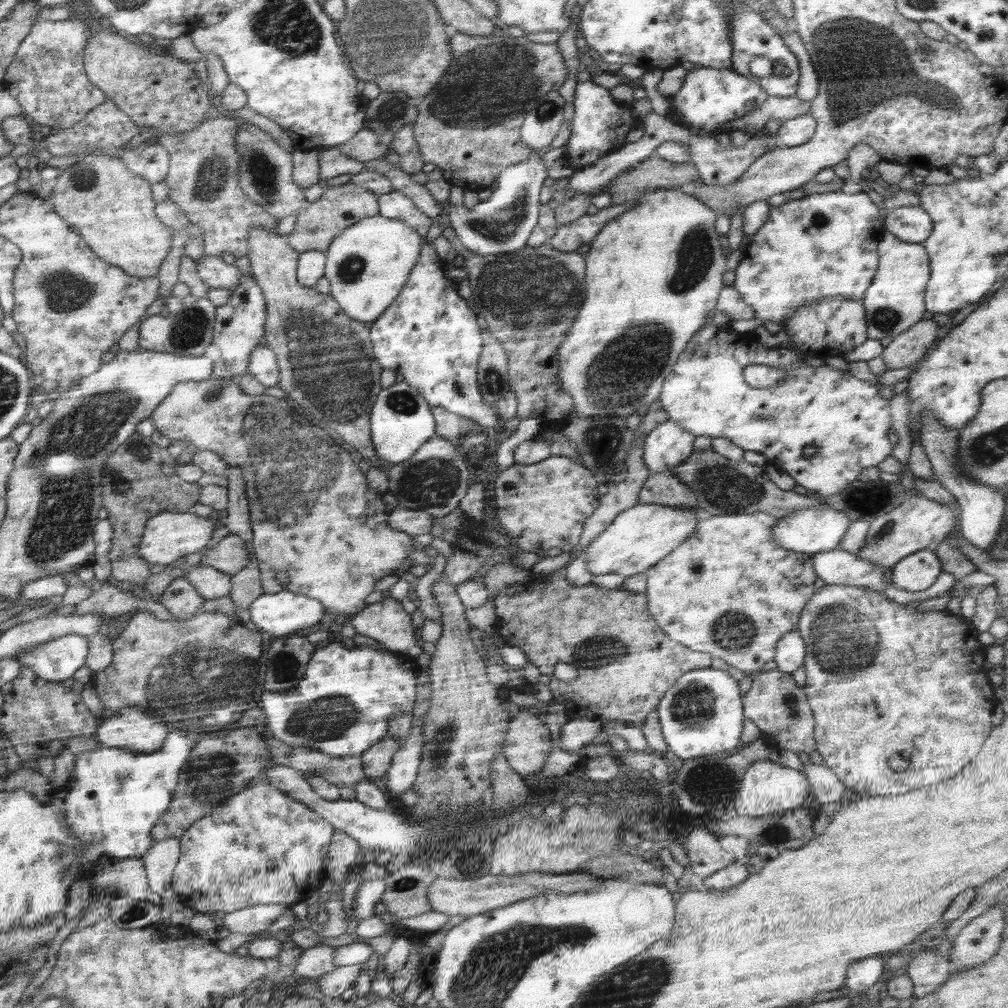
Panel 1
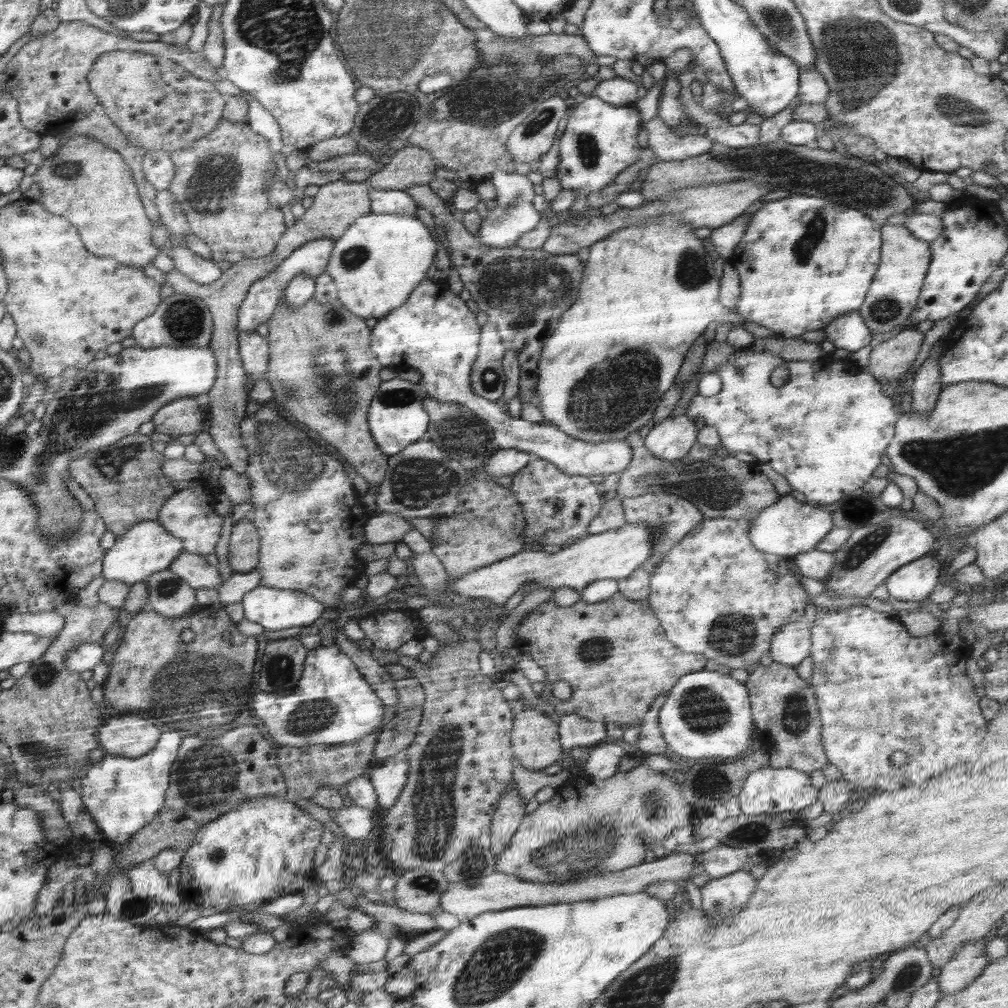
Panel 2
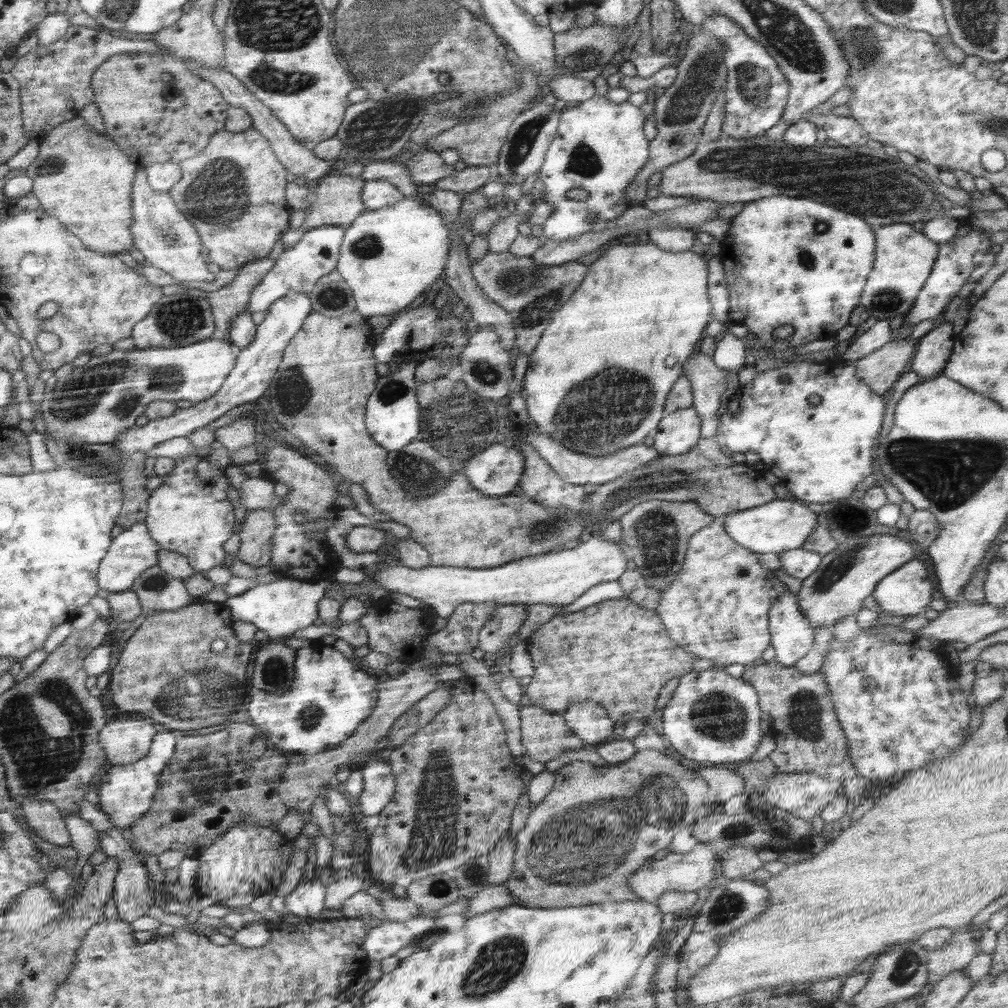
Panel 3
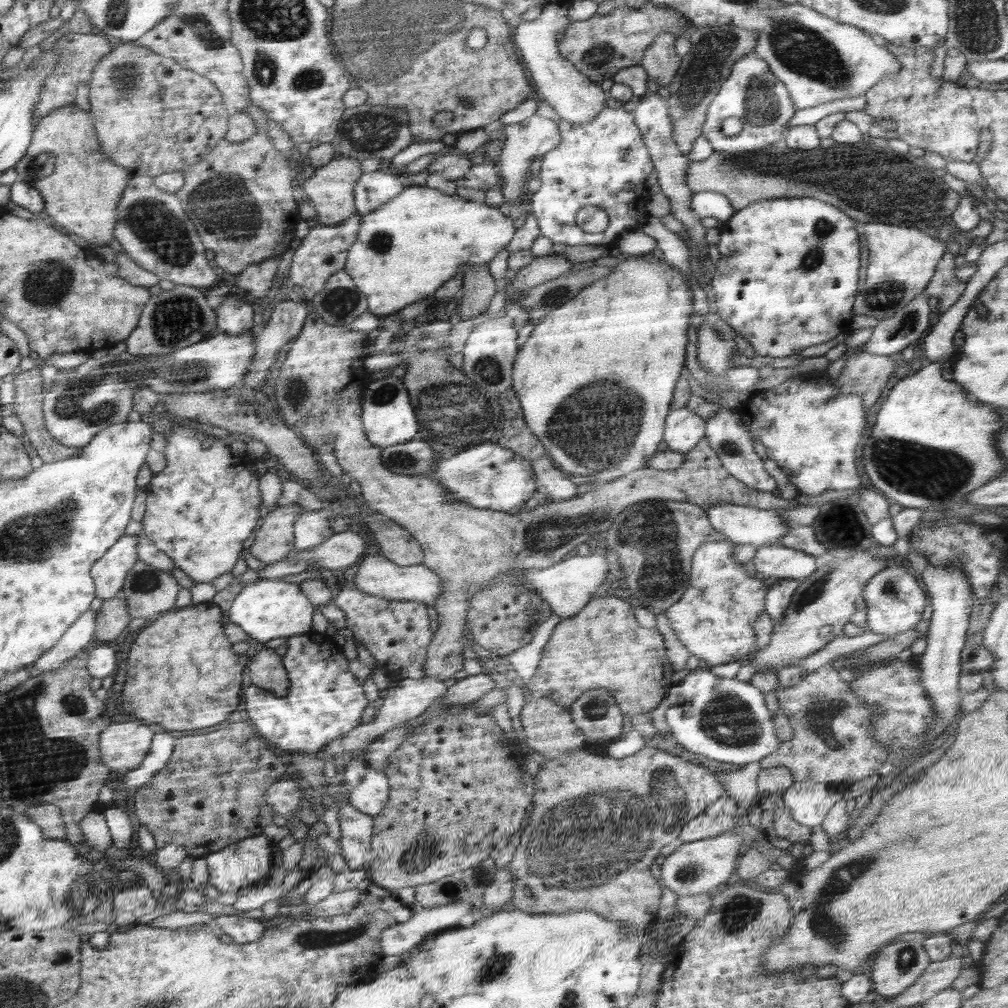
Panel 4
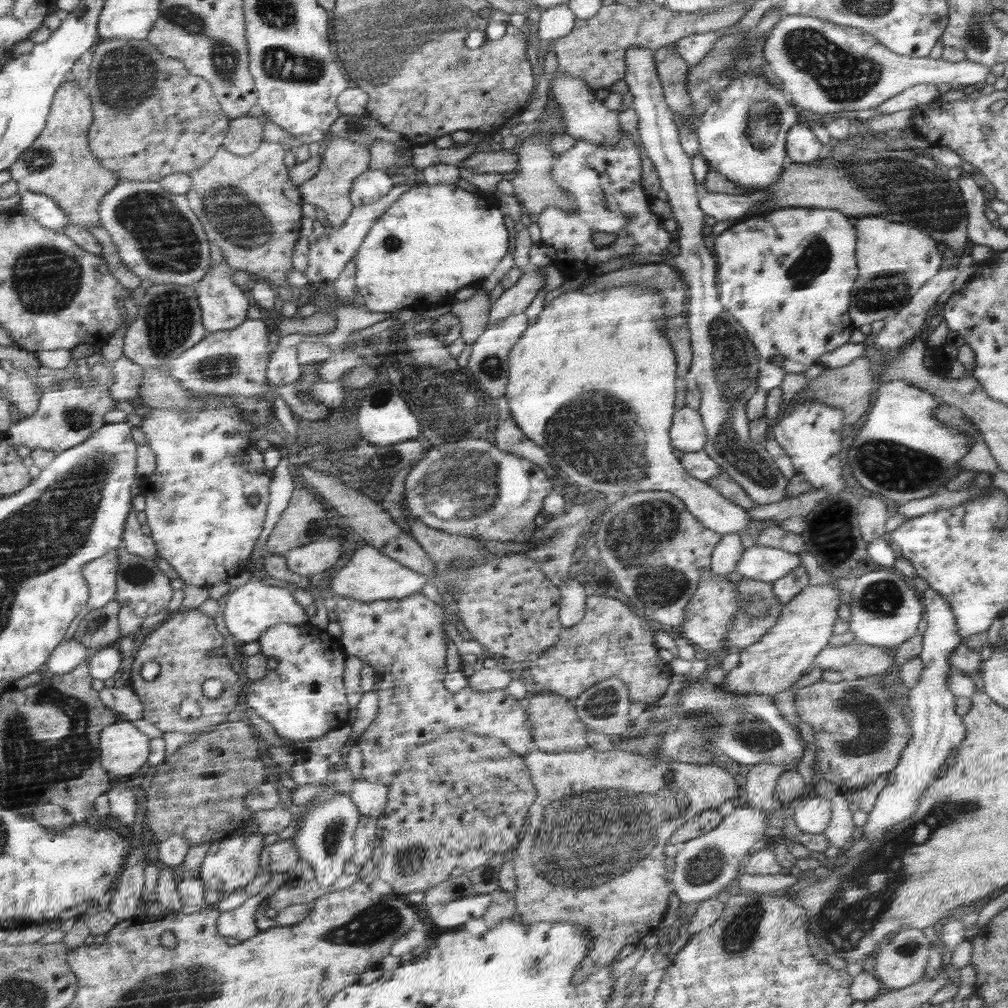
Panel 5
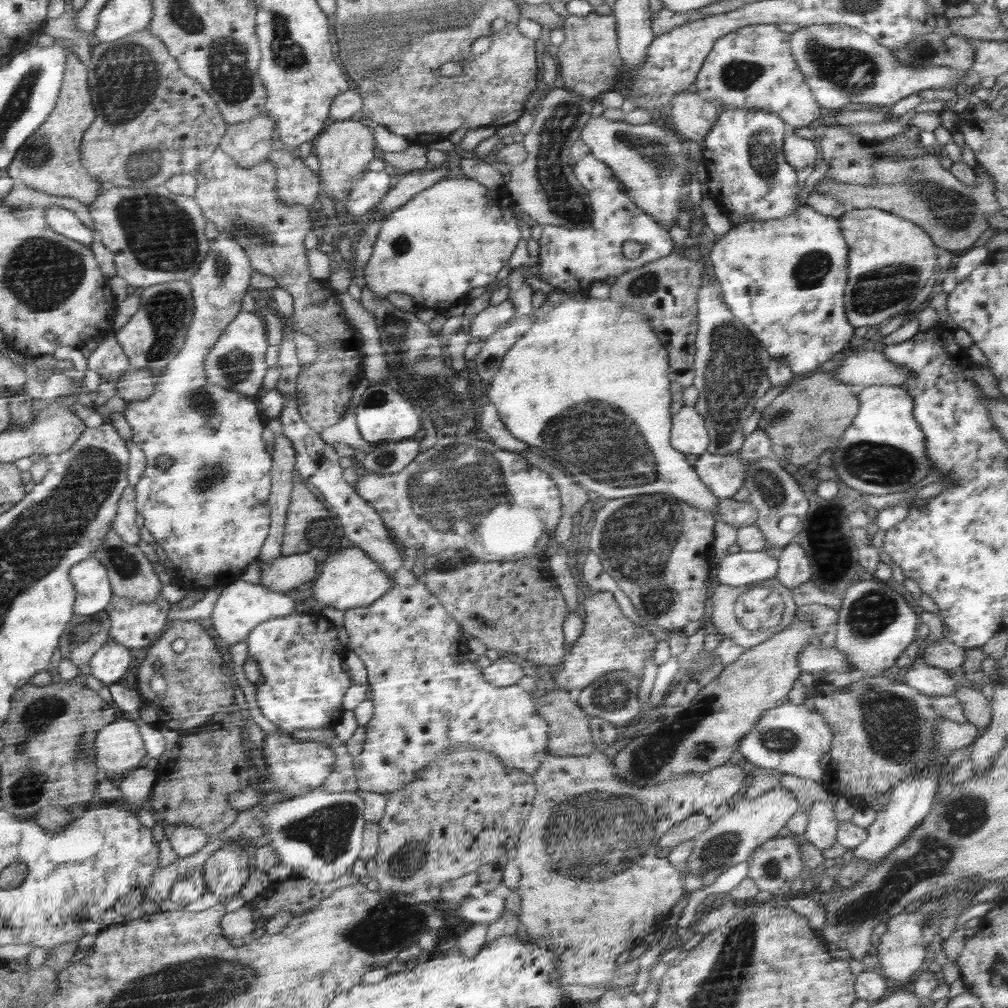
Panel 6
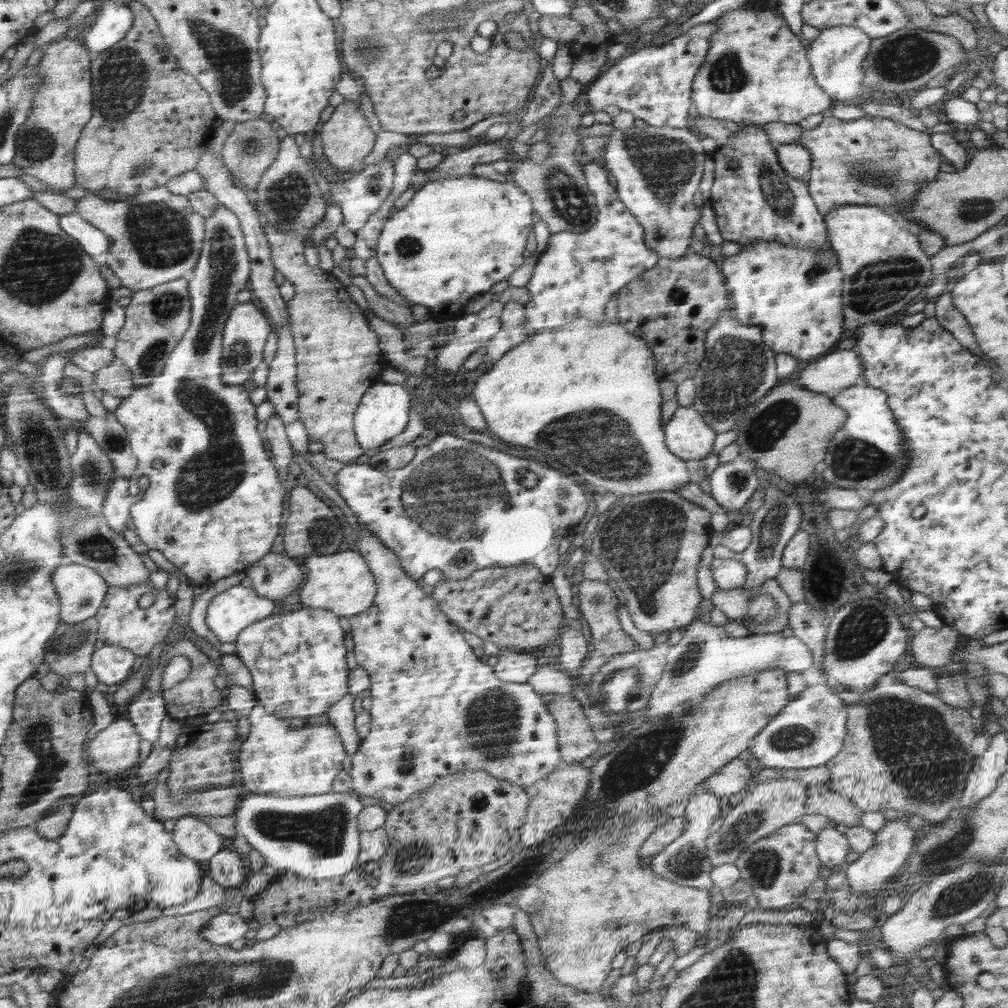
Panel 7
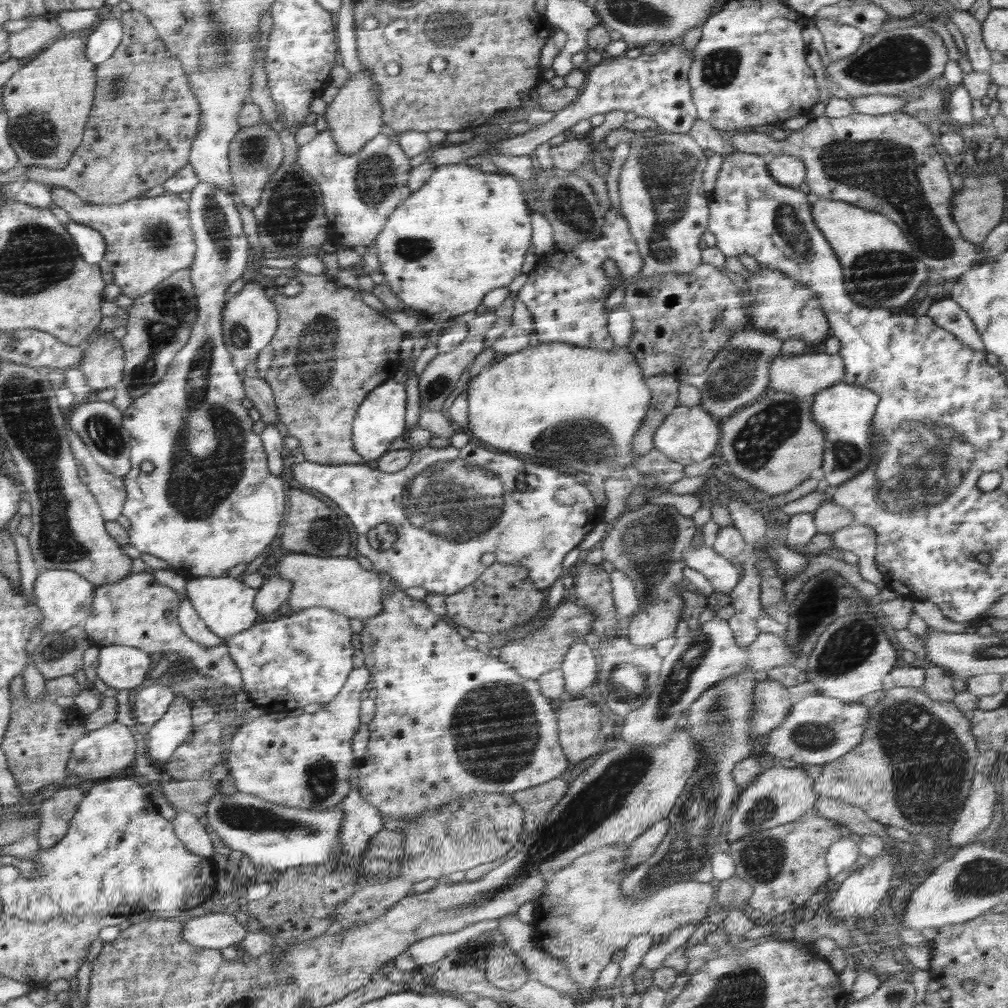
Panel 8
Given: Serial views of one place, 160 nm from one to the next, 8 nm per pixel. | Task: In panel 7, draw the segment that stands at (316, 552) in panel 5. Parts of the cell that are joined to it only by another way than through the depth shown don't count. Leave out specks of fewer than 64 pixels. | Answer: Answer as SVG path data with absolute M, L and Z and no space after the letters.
M274 552L251 564L245 573L252 578L251 587L259 595L274 601L286 598L306 578L306 571L294 558Z

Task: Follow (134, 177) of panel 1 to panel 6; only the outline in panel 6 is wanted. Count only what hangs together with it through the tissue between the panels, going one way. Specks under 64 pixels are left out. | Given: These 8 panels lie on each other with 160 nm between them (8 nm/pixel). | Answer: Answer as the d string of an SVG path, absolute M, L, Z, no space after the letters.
M74 51L68 54L63 78L63 86L59 90L59 100L55 108L36 134L28 137L28 150L20 150L8 165L8 174L15 180L15 185L24 185L32 190L54 196L67 196L78 199L80 203L90 204L97 196L98 190L105 187L100 180L92 178L82 165L83 134L90 128L96 118L91 103L91 91L88 86L89 72L87 66Z

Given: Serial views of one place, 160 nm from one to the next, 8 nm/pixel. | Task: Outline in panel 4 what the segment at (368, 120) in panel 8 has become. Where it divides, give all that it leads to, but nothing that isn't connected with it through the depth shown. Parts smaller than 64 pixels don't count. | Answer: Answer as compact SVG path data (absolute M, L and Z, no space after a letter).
M343 155L336 156L328 164L315 169L308 178L299 178L297 189L302 193L302 197L310 201L317 212L316 224L334 225L347 218L354 217L358 213L355 207L355 186L359 178L363 176L363 168L358 159Z

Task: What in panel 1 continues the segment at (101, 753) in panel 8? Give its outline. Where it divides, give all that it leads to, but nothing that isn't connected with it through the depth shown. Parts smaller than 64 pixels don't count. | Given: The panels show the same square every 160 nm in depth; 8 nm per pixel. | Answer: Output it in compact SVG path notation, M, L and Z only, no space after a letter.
M128 707L110 716L95 731L94 737L99 744L122 748L135 752L152 753L162 748L168 734L184 730L184 722L156 724L155 718L148 718L139 708Z

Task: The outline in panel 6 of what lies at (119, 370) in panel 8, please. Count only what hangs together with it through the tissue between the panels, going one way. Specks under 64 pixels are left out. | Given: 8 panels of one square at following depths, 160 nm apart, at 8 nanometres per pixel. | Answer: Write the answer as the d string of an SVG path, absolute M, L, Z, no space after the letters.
M148 368L125 370L116 382L117 396L127 402L140 402L152 396L160 376L154 376L154 373Z

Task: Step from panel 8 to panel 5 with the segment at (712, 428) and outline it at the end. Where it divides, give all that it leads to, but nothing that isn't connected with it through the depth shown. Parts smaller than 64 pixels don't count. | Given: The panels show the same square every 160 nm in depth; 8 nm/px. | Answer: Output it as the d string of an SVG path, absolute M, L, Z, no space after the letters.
M691 407L678 409L671 437L673 446L680 451L703 451L703 447L707 445L707 430L699 412Z

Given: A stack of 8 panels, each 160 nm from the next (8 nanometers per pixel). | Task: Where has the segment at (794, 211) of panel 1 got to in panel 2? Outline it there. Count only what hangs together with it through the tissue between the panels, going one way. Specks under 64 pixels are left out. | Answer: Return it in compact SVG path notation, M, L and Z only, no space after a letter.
M800 194L790 196L790 198L782 198L782 200L768 201L749 218L746 230L736 244L733 256L730 259L730 263L733 264L740 277L740 296L735 312L738 312L745 321L756 322L756 324L772 330L772 332L775 332L775 336L780 338L792 339L794 336L801 336L801 334L813 331L820 333L820 328L828 326L841 314L853 312L853 310L860 309L863 306L862 300L866 300L871 282L878 272L878 262L880 262L880 226L863 211L840 206L838 203L824 200L824 198L800 196Z

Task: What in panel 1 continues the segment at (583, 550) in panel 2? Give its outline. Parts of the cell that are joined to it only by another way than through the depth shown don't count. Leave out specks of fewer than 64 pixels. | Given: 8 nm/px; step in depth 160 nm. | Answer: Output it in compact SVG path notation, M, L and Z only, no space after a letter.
M636 504L618 514L612 524L585 548L579 560L584 562L585 559L587 571L594 577L611 572L628 577L645 572L696 534L700 524L696 519L696 509Z

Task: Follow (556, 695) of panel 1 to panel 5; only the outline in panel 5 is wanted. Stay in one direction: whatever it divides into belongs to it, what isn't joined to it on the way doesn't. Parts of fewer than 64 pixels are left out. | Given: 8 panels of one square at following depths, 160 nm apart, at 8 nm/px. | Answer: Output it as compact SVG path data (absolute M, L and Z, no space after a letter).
M604 594L589 595L586 603L586 615L583 620L572 628L565 628L559 640L555 642L555 646L551 646L543 656L527 662L526 666L532 672L530 679L536 682L543 692L552 692L575 699L593 684L600 682L602 678L618 676L630 688L631 704L635 702L645 702L647 705L656 704L664 694L674 672L671 664L664 662L658 656L659 648L652 637L651 621L633 610L629 604L624 604L613 597L606 597Z

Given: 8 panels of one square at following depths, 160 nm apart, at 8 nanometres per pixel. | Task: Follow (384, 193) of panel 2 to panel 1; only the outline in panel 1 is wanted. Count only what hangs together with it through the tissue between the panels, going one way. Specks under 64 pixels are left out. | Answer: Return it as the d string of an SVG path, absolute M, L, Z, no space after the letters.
M393 191L379 198L380 215L404 221L421 235L426 235L432 223L431 218L412 202L407 193Z

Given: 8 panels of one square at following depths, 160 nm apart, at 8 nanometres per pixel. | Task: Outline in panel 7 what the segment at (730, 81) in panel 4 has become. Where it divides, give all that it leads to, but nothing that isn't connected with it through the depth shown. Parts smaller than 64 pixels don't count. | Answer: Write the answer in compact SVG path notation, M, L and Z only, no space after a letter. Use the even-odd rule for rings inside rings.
M753 122L740 126L741 131L713 153L715 177L708 202L723 240L743 246L773 240L796 248L825 248L829 240L824 214L815 205L808 185L783 169L763 124ZM730 160L738 161L737 169L728 167Z

